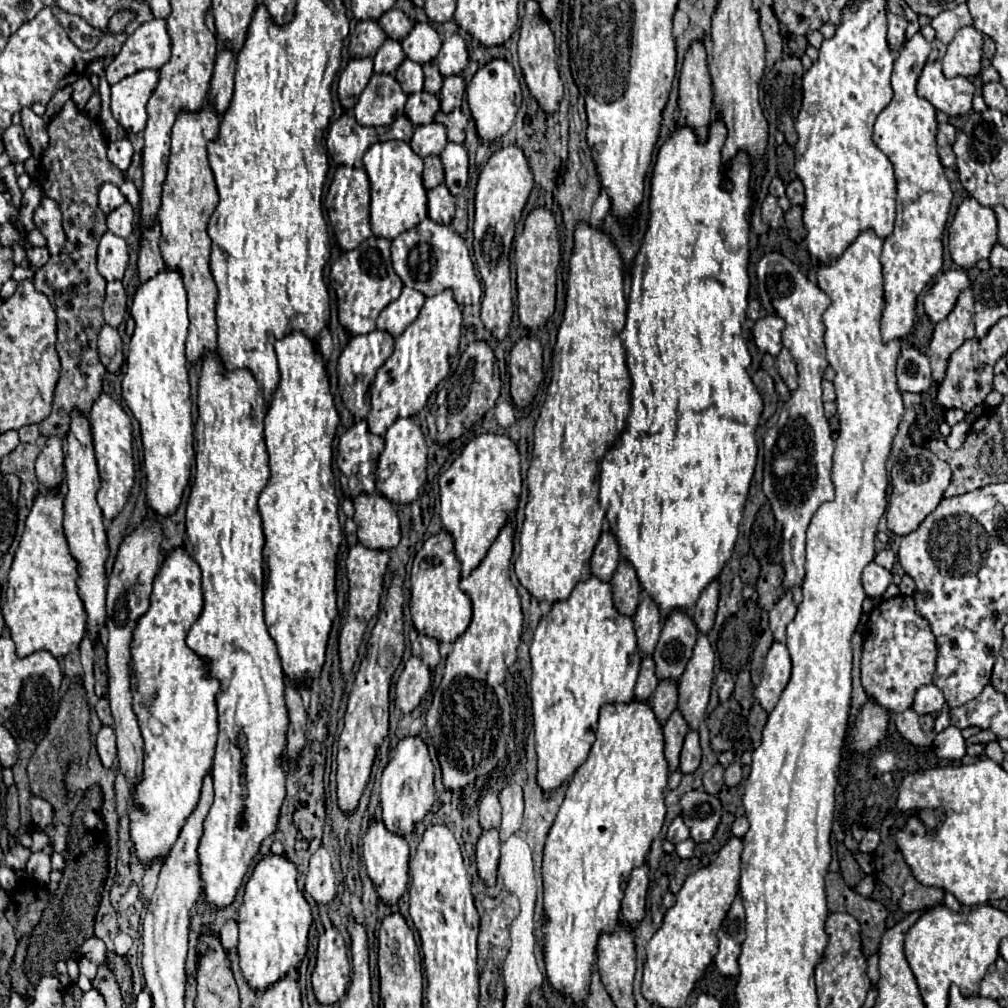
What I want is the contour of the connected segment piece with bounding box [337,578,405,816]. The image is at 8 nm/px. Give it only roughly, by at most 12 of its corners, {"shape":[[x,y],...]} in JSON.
{"shape":[[393,578],[339,734],[337,802],[351,816],[389,730],[403,656]]}

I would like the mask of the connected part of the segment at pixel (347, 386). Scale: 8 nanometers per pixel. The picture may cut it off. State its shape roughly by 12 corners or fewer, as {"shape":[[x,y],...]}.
{"shape":[[353,336],[339,356],[339,394],[363,420],[369,388],[393,354],[393,338]]}

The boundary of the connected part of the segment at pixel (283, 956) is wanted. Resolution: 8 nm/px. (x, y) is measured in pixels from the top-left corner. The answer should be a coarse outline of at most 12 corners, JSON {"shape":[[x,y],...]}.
{"shape":[[265,854],[239,906],[239,962],[253,990],[297,968],[311,906],[297,866]]}

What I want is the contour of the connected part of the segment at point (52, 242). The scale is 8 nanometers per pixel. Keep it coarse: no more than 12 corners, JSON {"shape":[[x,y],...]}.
{"shape":[[43,198],[35,210],[35,226],[57,256],[65,246],[61,210]]}

